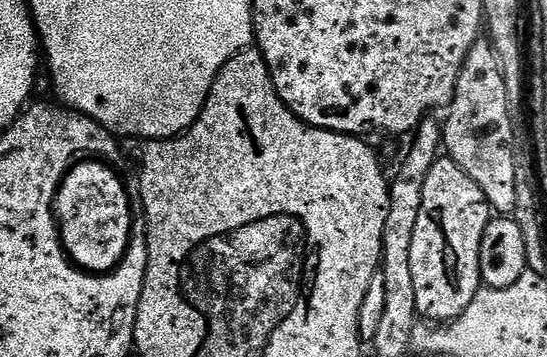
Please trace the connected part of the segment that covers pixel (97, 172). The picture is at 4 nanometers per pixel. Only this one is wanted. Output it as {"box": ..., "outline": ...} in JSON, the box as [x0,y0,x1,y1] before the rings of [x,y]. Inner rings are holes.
{"box":[54,159,131,273],"outline":[[[95,159],[74,164],[54,197],[54,216],[66,256],[78,268],[92,273],[110,272],[123,257],[131,235],[129,197],[118,177]]]}

